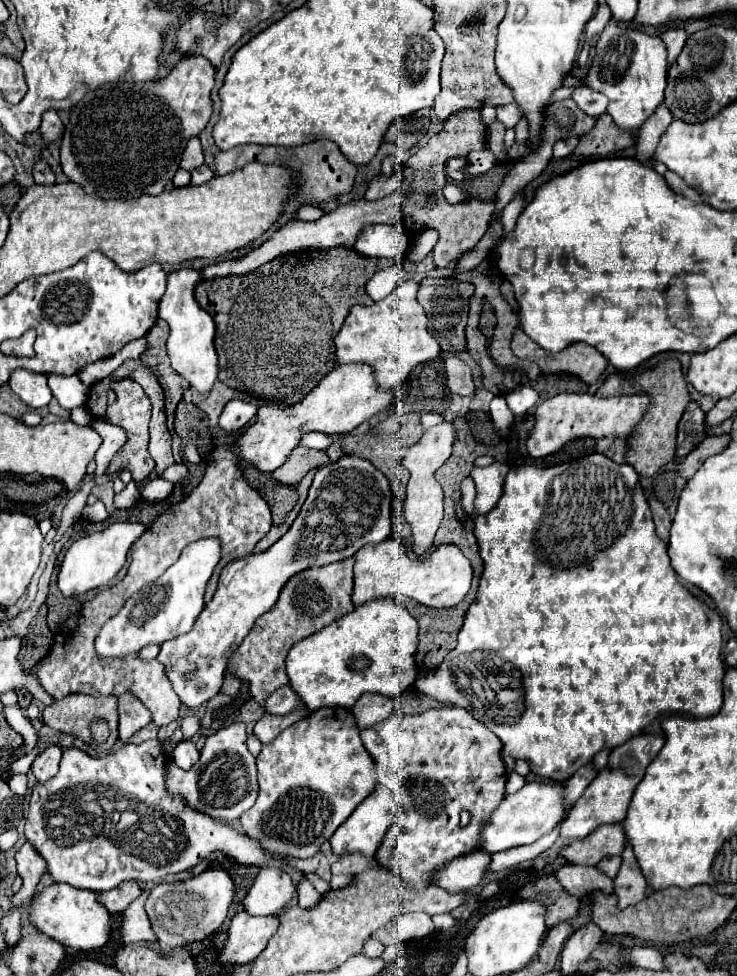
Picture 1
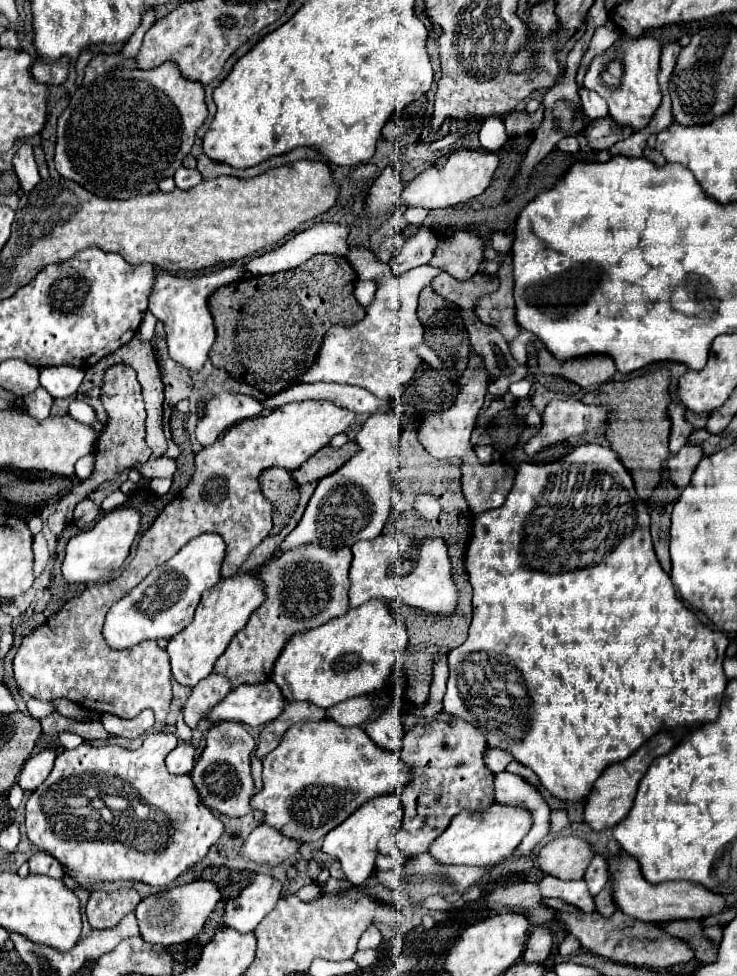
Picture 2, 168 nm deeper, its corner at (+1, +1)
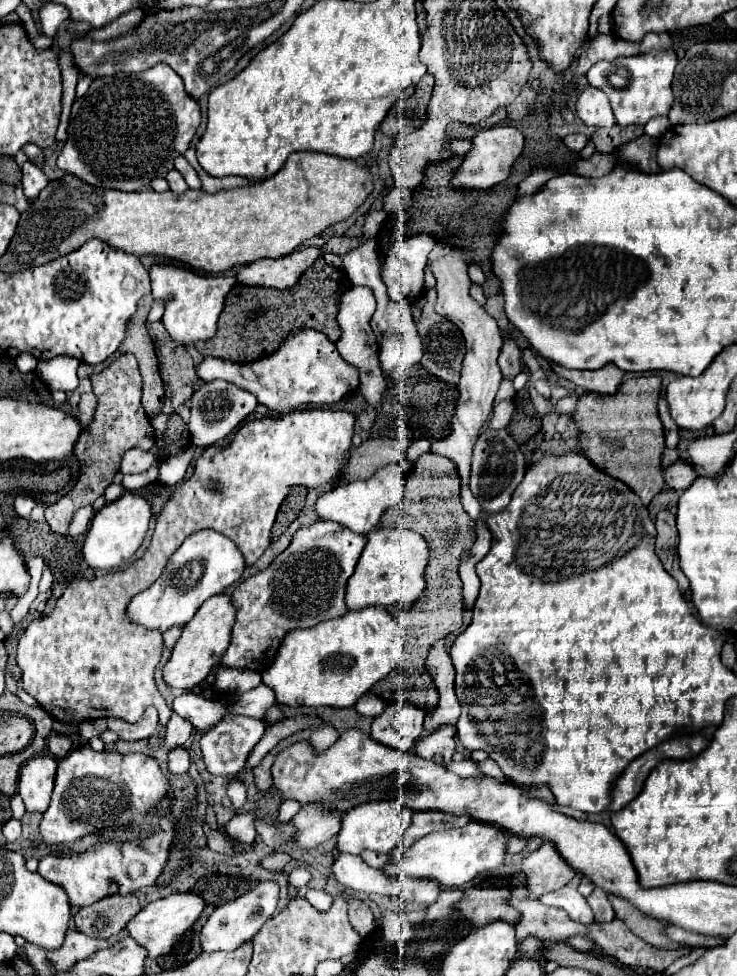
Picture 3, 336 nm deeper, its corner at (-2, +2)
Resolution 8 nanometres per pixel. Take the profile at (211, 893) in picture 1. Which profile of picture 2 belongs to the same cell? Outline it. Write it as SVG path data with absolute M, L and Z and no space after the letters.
M194 881L188 885L172 887L164 893L150 895L150 897L142 899L140 905L136 907L140 935L148 943L164 945L164 947L194 939L202 931L206 919L210 917L210 913L214 911L218 901L220 901L218 887L214 883L206 883L206 881Z

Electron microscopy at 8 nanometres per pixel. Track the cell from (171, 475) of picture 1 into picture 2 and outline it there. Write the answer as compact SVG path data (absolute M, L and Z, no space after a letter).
M156 457L156 459L148 459L146 463L138 463L136 471L146 477L146 479L154 479L154 477L172 477L176 471L176 463L170 457Z

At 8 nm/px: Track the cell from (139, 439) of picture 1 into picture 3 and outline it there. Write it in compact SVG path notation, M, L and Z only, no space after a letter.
M123 354L115 362L111 362L103 372L93 374L91 384L97 396L97 412L95 412L93 422L81 432L75 444L75 456L81 462L79 482L59 502L45 508L47 524L57 534L67 534L73 512L81 506L93 504L105 492L105 488L113 482L113 476L119 472L121 456L127 450L131 448L151 450L151 446L155 444L155 432L153 432L151 420L145 414L143 404L141 404L143 382L141 382L139 366L133 354Z

